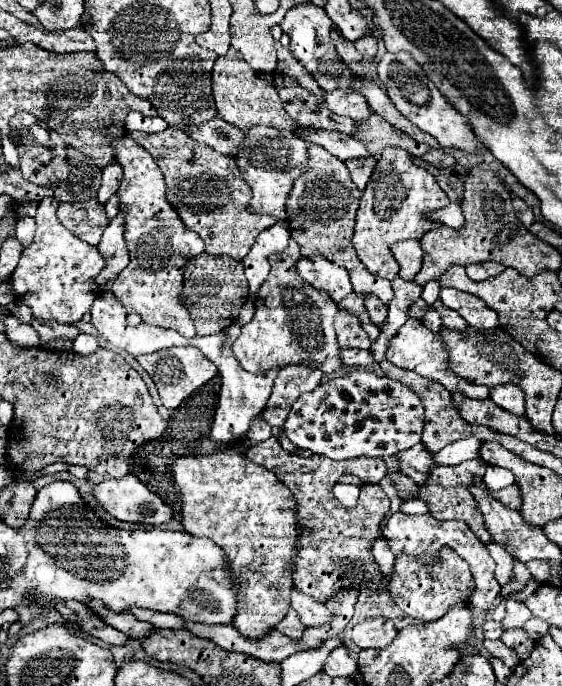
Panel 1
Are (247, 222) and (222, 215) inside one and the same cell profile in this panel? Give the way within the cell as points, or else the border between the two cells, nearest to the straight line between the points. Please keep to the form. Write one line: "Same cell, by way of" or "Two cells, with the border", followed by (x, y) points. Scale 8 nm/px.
Same cell, by way of (235, 217)

